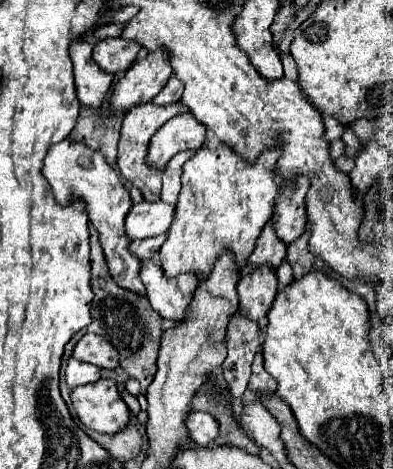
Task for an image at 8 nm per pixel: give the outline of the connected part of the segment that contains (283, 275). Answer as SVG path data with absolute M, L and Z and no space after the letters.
M282 261L282 265L276 269L276 275L278 275L278 283L280 283L280 289L288 285L288 281L292 281L292 267L288 261Z

